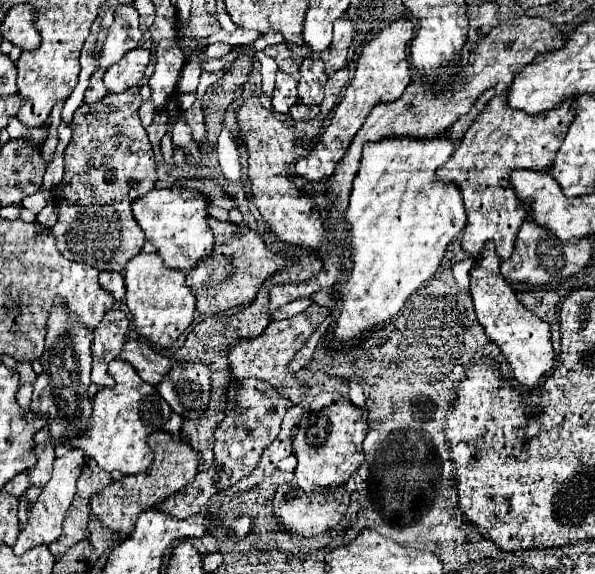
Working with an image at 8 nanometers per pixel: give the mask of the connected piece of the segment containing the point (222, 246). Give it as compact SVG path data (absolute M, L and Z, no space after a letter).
M209 218L209 226L213 228L213 234L215 234L213 256L185 272L187 286L191 288L197 300L197 310L205 316L213 316L233 306L251 304L251 300L255 298L257 290L267 280L267 276L283 268L283 256L275 256L261 240L261 234L253 232L249 226L219 222L215 218Z

